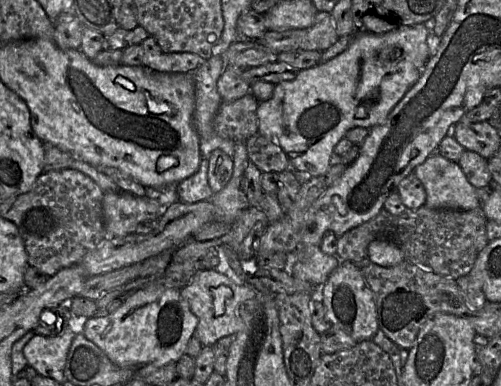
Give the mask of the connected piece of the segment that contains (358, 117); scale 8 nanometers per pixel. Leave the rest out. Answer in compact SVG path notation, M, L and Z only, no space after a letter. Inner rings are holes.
M433 18L425 23L419 23L412 26L400 25L398 28L385 34L372 34L366 32L357 34L349 46L336 57L326 62L319 63L311 68L300 70L295 79L291 81L282 81L274 85L272 97L267 101L259 102L258 104L258 134L264 136L283 150L291 166L295 169L293 172L297 176L300 176L303 179L308 179L326 174L331 166L331 155L334 147L343 137L345 137L346 132L355 127L362 127L370 130L373 127L384 123L392 109L418 81L426 62L431 56L430 47L428 45L428 36L431 31L433 31ZM378 52L394 52L397 59L391 60L391 62L385 61L382 58L378 58Z

